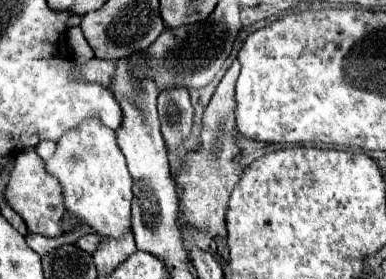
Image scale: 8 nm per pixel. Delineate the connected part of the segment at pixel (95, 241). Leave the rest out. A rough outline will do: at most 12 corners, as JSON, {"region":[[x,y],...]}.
{"region":[[85,234],[77,246],[93,254],[101,238],[97,234]]}

